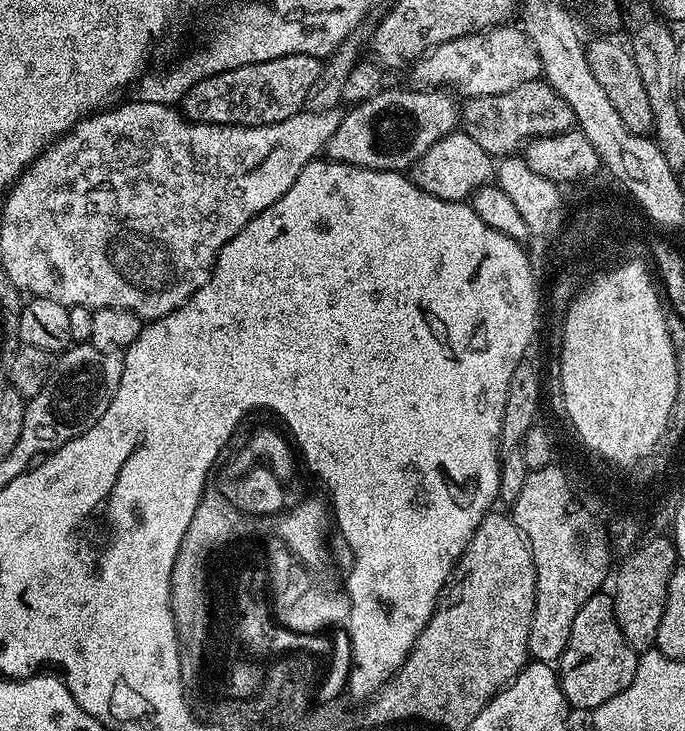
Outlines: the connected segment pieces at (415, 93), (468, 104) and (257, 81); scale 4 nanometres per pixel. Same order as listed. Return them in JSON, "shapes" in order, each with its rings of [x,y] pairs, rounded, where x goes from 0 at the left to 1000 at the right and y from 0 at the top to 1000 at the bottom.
{"shapes":[[[[566,120],[530,137],[527,142],[509,146],[501,155],[493,178],[479,190],[477,218],[491,219],[495,224],[512,224],[515,230],[539,230],[559,235],[590,235],[610,223],[616,211],[634,200],[651,183],[667,179],[669,137],[658,124],[639,120]]],[[[793,108],[762,112],[762,118],[750,118],[750,123],[739,123],[739,129],[715,129],[714,131],[691,131],[674,142],[674,175],[704,205],[709,205],[720,216],[752,213],[769,198],[771,193],[785,186],[818,186],[822,181],[836,179],[841,159],[832,145]]],[[[418,74],[412,79],[394,79],[394,85],[320,98],[276,118],[266,138],[266,152],[276,166],[289,170],[346,170],[369,175],[412,167],[444,148],[447,129],[453,129],[453,118],[458,118],[467,105],[469,92],[469,78]]]]}

